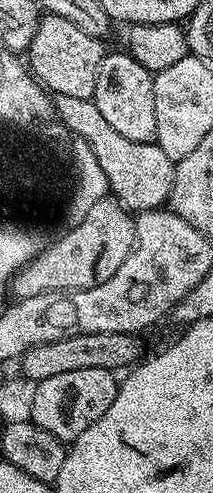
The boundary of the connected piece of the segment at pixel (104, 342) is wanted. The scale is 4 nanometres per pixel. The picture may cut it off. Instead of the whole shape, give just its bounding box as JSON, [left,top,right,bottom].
[21,331,144,383]

